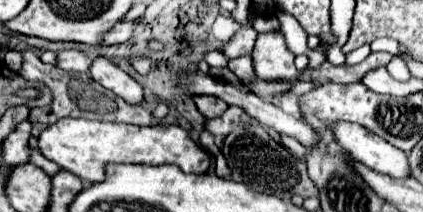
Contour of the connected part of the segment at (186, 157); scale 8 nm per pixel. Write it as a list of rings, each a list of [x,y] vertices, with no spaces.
[[[65,117],[49,125],[39,135],[39,151],[61,169],[71,171],[83,183],[95,183],[103,179],[105,163],[137,163],[137,165],[177,165],[185,173],[205,173],[209,169],[209,153],[203,151],[193,137],[179,125],[157,123],[151,127],[103,123],[89,119]]]

